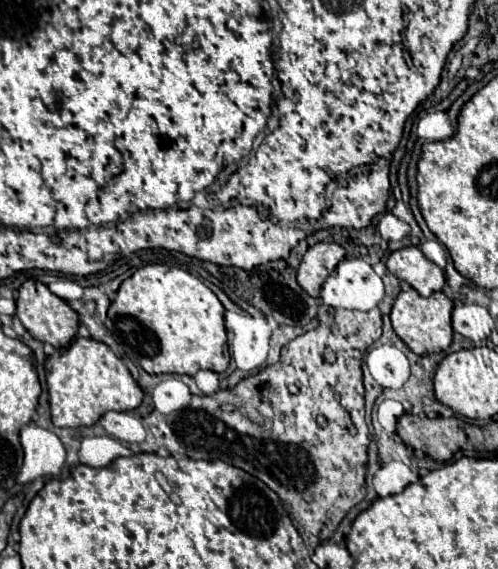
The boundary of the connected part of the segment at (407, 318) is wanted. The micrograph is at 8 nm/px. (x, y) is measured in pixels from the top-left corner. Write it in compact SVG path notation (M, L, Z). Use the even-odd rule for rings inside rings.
M412 287L404 289L392 305L392 327L396 331L396 335L418 355L426 355L426 353L438 353L438 351L446 351L452 343L452 323L450 323L450 313L452 313L452 301L442 293L434 293L430 297L422 297L418 295Z

